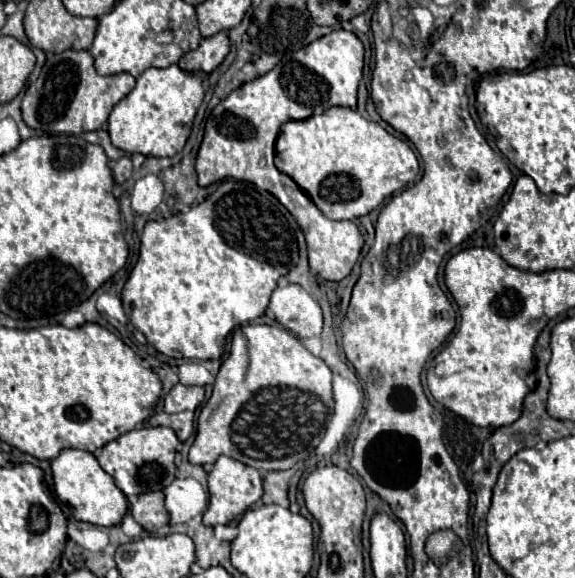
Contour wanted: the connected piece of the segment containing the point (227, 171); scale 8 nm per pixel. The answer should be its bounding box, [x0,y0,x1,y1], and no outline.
[195,29,363,281]

